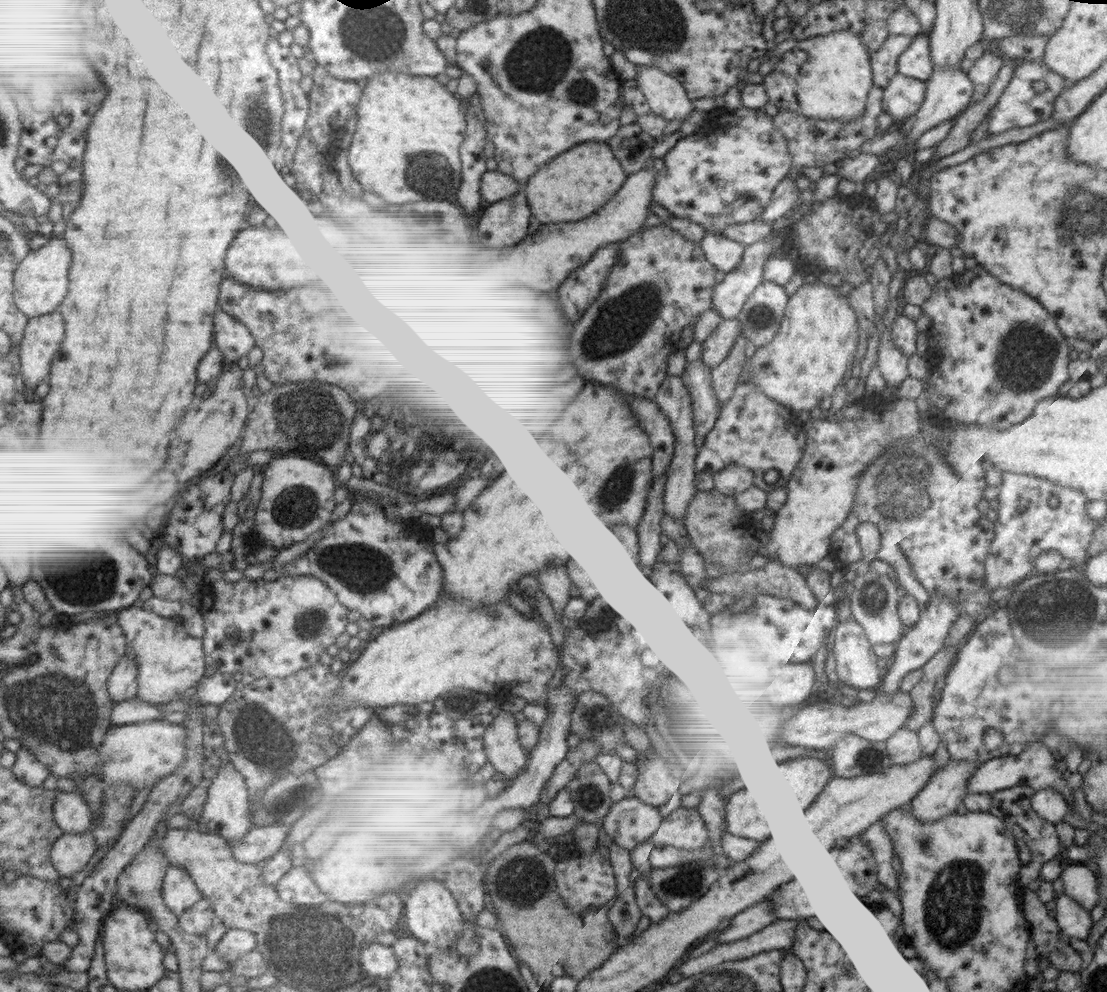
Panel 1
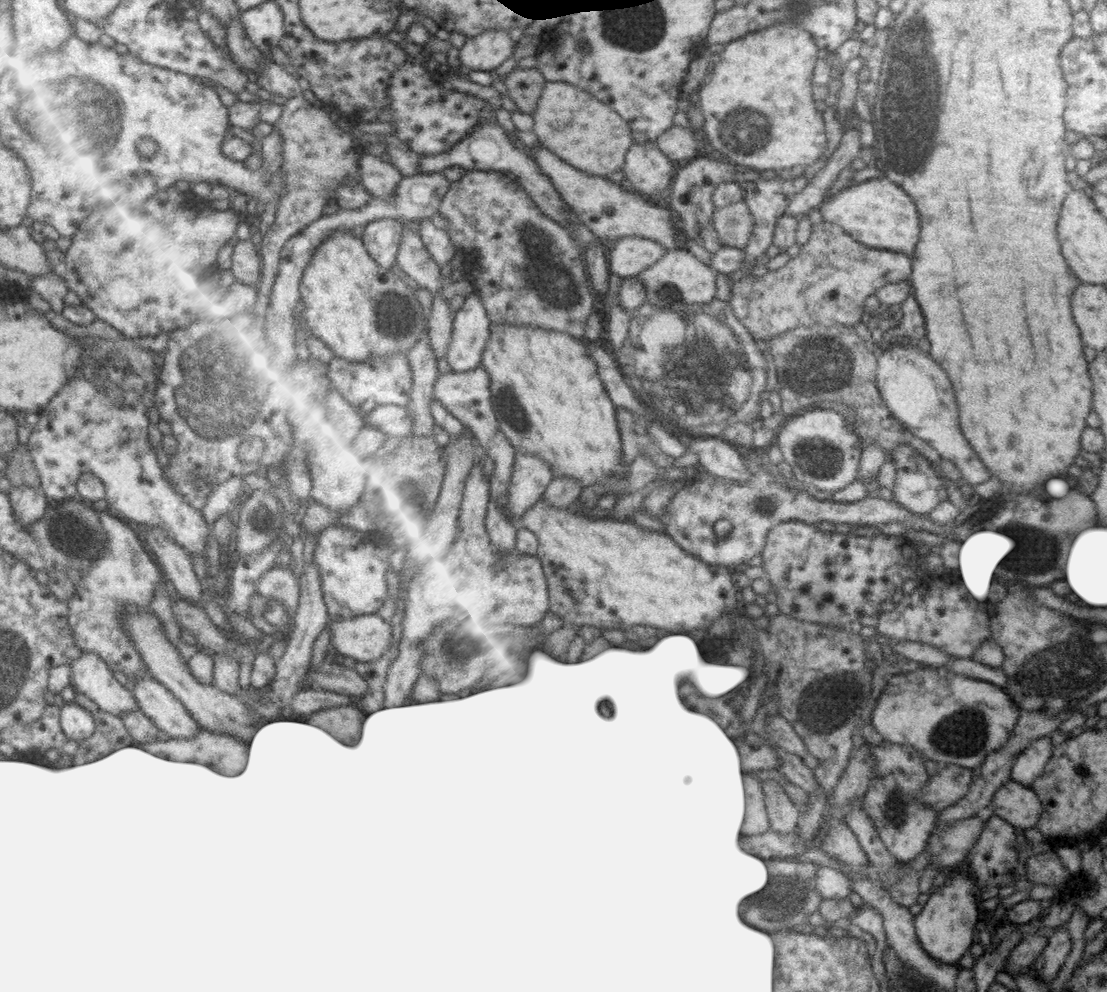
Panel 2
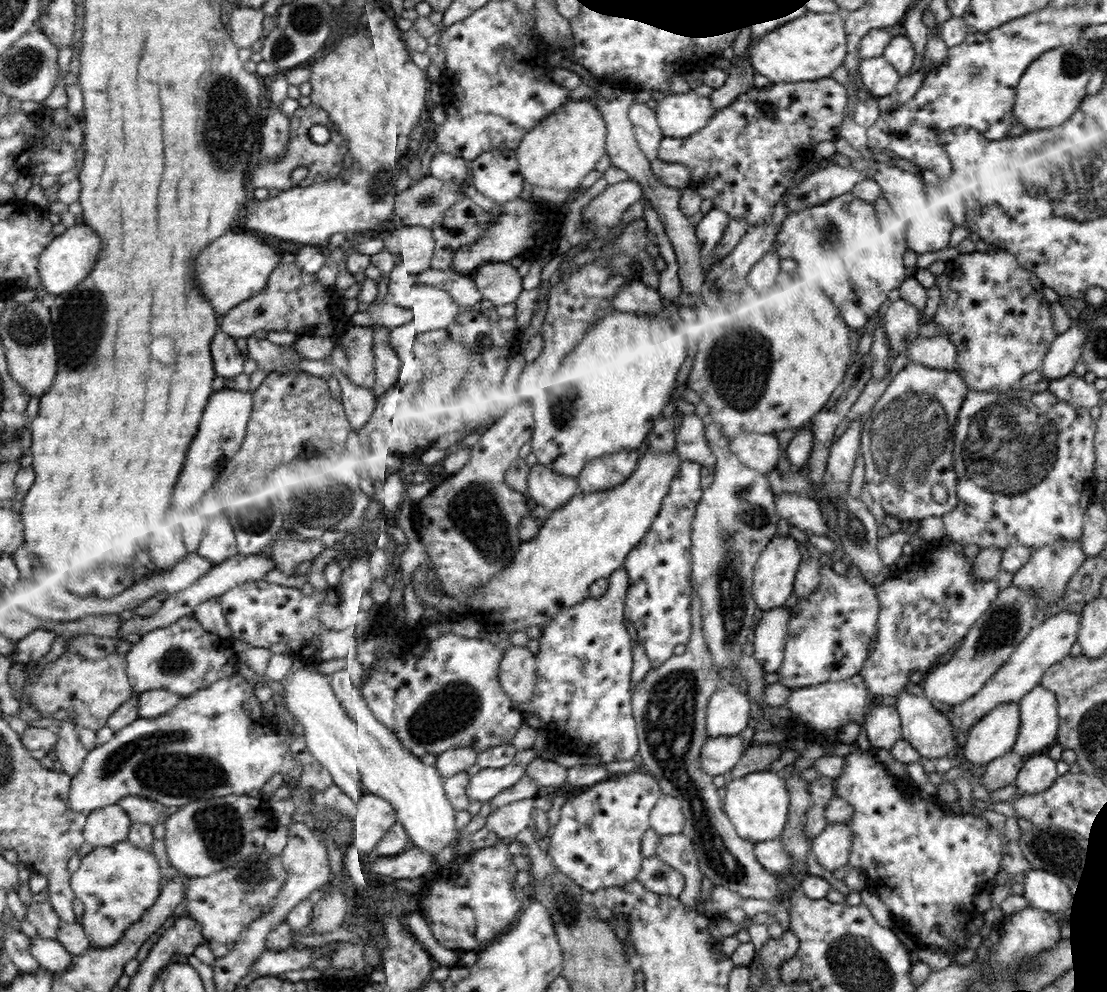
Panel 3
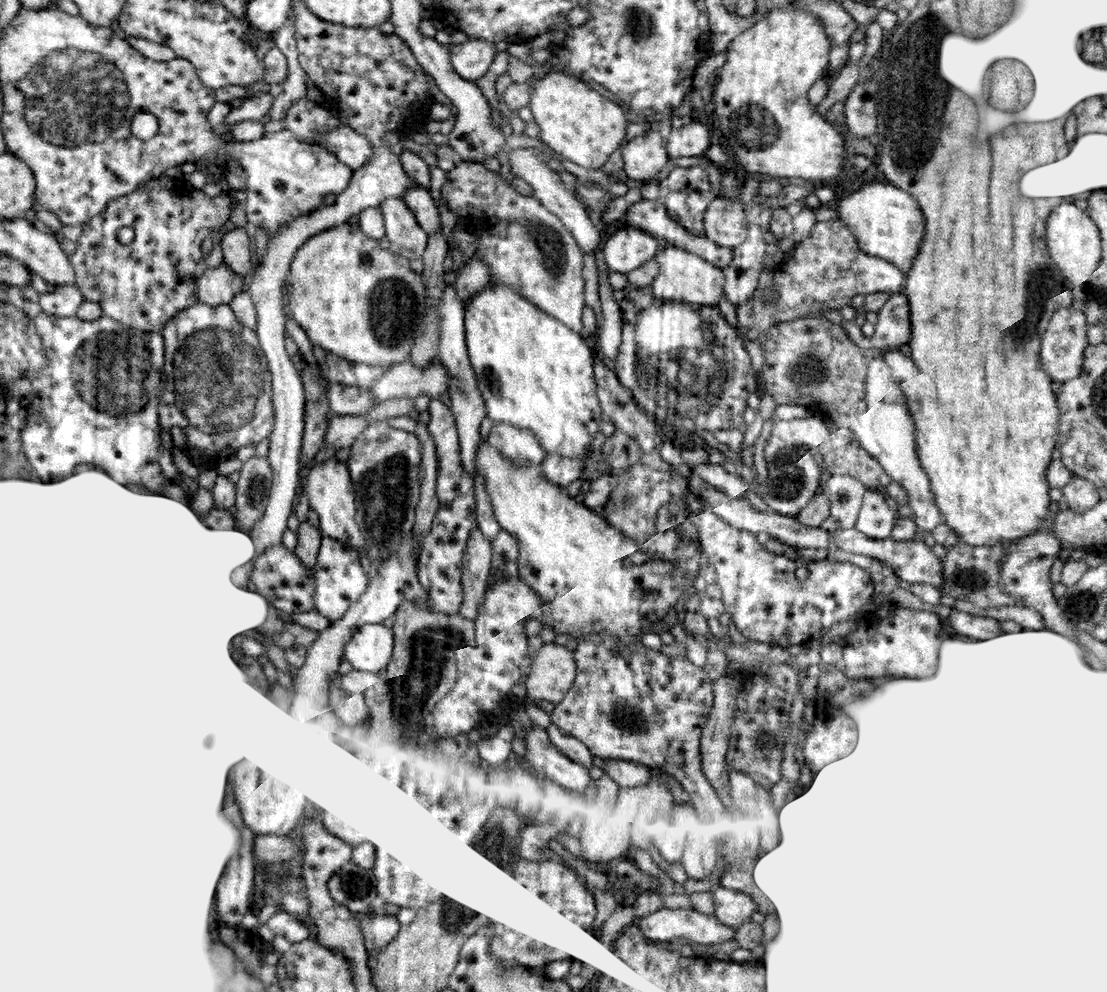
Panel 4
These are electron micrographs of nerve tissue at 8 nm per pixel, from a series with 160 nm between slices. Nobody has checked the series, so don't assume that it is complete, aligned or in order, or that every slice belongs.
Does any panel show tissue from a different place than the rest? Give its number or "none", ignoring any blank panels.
none

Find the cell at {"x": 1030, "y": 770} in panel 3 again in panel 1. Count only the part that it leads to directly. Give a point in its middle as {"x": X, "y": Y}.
{"x": 1048, "y": 805}

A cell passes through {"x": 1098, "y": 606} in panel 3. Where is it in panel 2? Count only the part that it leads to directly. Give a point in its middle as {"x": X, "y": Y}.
{"x": 29, "y": 503}

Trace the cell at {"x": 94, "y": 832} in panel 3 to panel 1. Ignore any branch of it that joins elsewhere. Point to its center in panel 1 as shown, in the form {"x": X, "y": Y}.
{"x": 72, "y": 854}

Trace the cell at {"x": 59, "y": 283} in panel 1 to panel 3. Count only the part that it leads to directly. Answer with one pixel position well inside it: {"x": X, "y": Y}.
{"x": 69, "y": 260}

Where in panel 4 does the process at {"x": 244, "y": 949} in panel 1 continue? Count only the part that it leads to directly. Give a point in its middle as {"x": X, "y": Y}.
{"x": 731, "y": 908}

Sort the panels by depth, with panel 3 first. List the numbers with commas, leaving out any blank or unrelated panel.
3, 4, 2, 1

